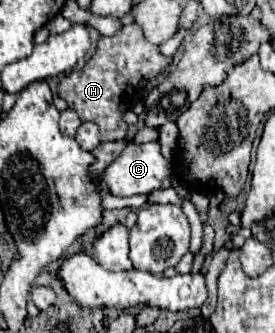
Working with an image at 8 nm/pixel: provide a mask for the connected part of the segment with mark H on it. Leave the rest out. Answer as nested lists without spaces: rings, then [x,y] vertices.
[[[129,24],[129,26],[123,26],[113,36],[99,36],[93,56],[85,62],[81,70],[73,70],[59,82],[57,94],[69,104],[71,110],[79,114],[83,122],[89,120],[101,128],[103,142],[125,140],[129,126],[123,122],[121,116],[129,108],[129,98],[137,86],[137,80],[155,78],[171,62],[173,62],[173,56],[163,56],[155,44],[143,38],[137,24]]]

